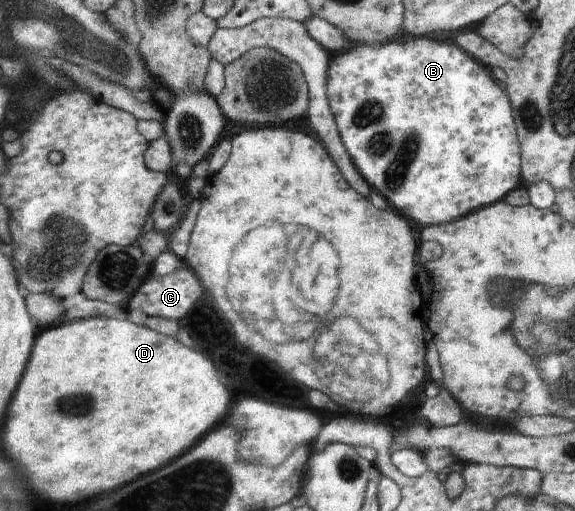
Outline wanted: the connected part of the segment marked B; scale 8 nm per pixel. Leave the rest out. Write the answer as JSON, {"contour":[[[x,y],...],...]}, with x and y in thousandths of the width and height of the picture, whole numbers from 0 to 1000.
{"contour":[[[734,70],[704,78],[683,78],[668,86],[614,86],[614,92],[586,108],[577,119],[570,139],[570,194],[576,215],[584,233],[584,247],[591,254],[591,270],[612,309],[612,317],[643,366],[673,389],[683,409],[701,427],[713,431],[730,446],[751,440],[767,440],[777,432],[788,432],[795,425],[805,425],[833,405],[854,401],[864,389],[882,386],[885,378],[903,366],[903,272],[896,260],[892,241],[890,205],[883,186],[868,170],[868,162],[854,151],[854,143],[830,119],[823,108],[805,100],[788,84],[760,84]]]}

